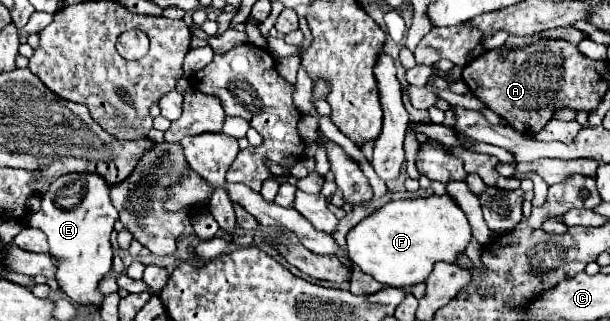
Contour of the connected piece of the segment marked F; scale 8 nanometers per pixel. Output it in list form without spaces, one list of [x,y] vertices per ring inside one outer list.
[[[430,195],[424,199],[390,201],[360,221],[346,235],[348,257],[360,271],[390,287],[414,287],[428,279],[434,263],[456,263],[472,241],[472,227],[466,213],[450,195]]]

